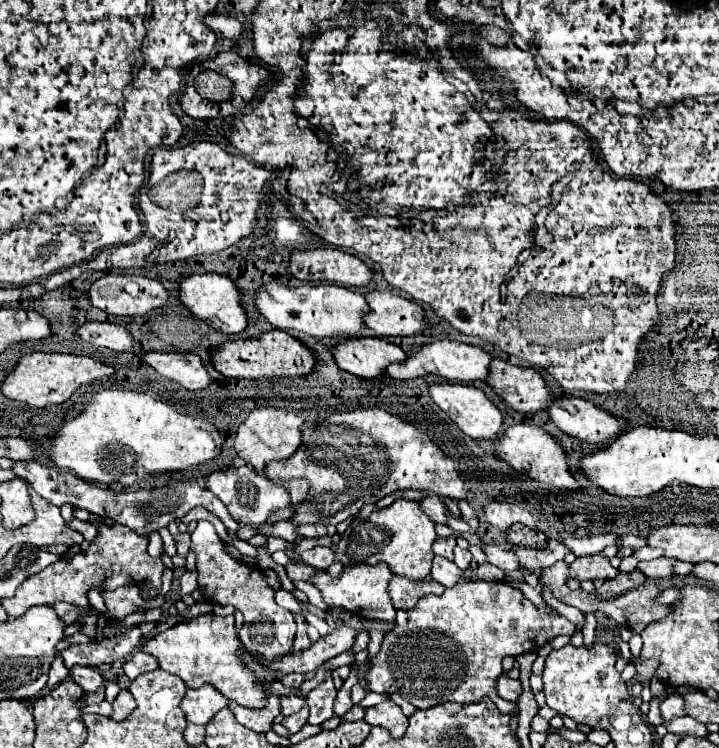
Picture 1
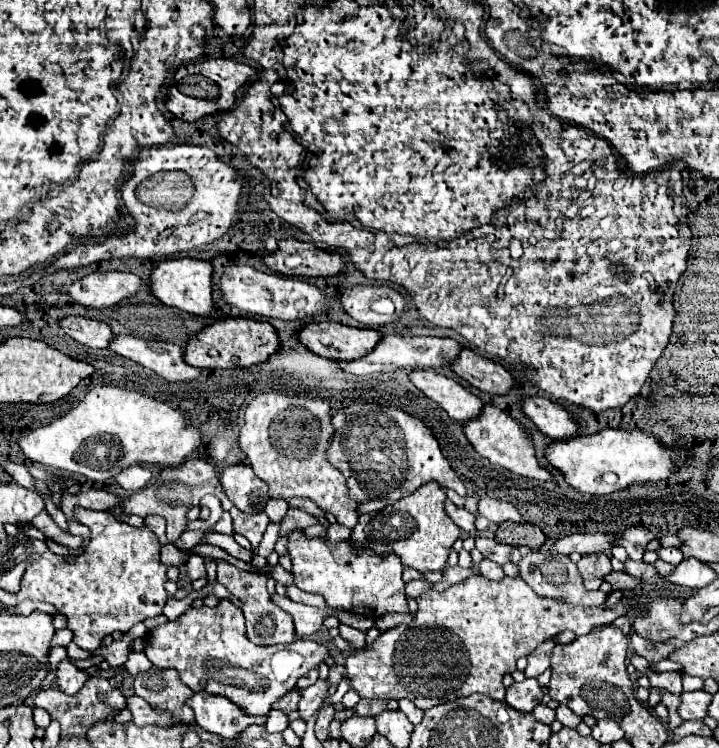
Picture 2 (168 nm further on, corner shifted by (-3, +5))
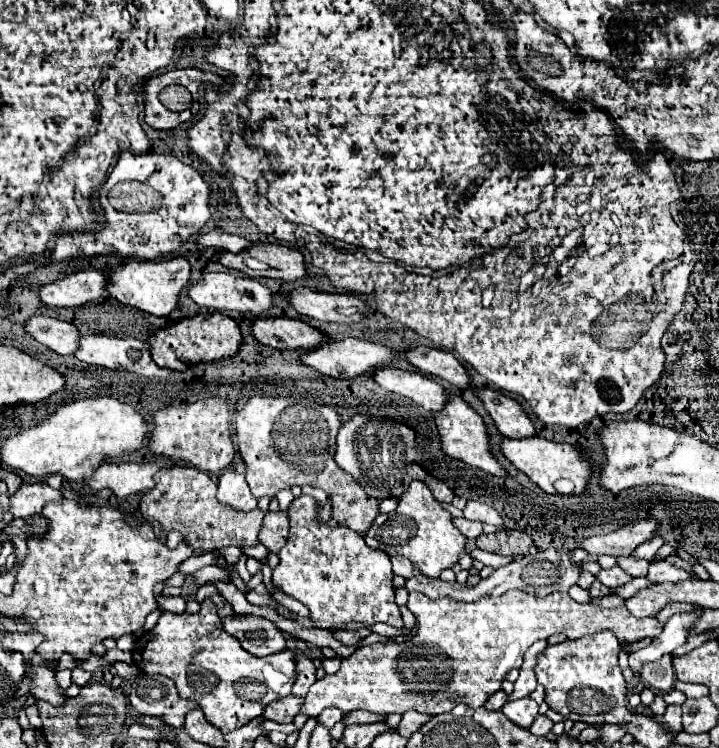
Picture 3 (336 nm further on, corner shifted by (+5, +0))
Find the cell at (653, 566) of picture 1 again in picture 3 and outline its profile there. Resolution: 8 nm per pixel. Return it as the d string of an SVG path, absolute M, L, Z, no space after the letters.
M612 567L612 569L602 569L598 575L596 575L596 579L600 581L600 583L604 583L606 587L622 587L622 585L626 585L628 581L632 581L632 575L628 575L626 571L622 571L622 567Z

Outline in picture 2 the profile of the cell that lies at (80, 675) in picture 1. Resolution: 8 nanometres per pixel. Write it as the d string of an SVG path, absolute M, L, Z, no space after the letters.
M62 660L56 668L56 688L64 694L76 694L84 682L88 680L88 674L80 668L76 668L70 660Z

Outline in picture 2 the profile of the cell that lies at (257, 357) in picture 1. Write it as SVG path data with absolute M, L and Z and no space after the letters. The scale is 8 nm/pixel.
M228 316L204 326L198 334L194 334L184 348L184 362L196 368L238 368L238 366L254 366L264 362L272 352L276 352L278 338L276 330L268 322L258 322L242 316Z

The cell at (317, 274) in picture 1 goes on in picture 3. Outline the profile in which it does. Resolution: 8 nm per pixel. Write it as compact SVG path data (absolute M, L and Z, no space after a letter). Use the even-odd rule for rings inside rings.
M256 243L250 249L242 251L240 255L232 255L232 253L224 253L222 259L230 259L230 267L256 277L256 275L264 275L264 277L272 277L272 279L280 279L280 281L298 281L304 279L306 273L306 263L304 263L304 255L298 249L286 247L286 245L276 245L276 243ZM246 257L254 257L262 263L268 265L268 269L262 273L252 271L244 265Z

